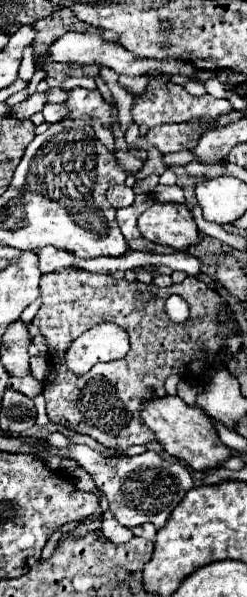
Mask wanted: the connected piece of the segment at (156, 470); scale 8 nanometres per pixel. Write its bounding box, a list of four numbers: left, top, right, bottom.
[19,435,193,529]

